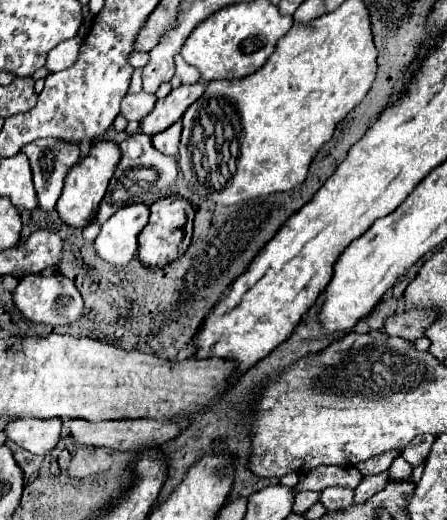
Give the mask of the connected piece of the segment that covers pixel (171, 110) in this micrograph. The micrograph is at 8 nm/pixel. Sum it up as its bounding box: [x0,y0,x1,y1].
[139,82,205,134]

